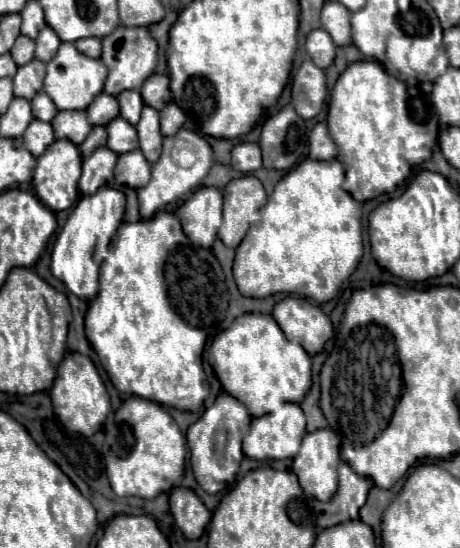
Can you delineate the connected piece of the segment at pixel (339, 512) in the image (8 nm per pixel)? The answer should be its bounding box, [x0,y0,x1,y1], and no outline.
[312,462,372,528]

